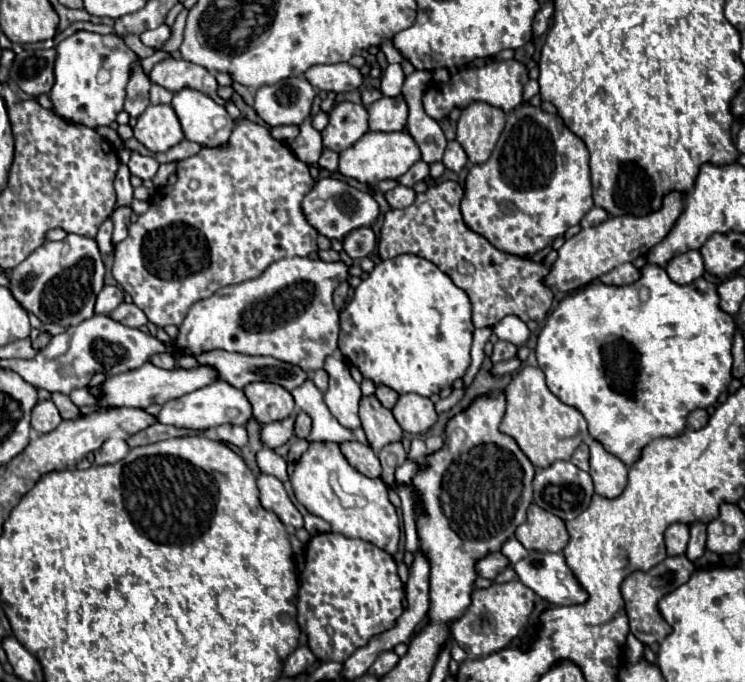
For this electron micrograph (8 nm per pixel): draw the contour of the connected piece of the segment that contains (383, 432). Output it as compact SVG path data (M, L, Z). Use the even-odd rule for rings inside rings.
M363 395L361 397L359 417L361 417L363 431L365 431L365 435L367 435L373 451L379 451L387 443L403 439L403 431L397 425L393 413L389 409L385 409L377 401L375 395L369 395L369 397Z

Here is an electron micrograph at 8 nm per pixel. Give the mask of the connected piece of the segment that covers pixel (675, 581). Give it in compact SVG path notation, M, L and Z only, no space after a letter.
M677 555L677 557L667 557L665 561L657 563L649 571L633 571L631 575L627 575L627 579L621 585L621 593L623 593L625 609L627 609L627 615L629 615L631 633L641 643L651 645L655 641L663 641L671 633L671 627L661 617L661 613L657 609L657 603L659 603L659 599L663 595L671 593L673 589L677 589L679 585L683 585L685 581L689 581L689 577L693 575L693 571L695 571L695 565L685 555Z

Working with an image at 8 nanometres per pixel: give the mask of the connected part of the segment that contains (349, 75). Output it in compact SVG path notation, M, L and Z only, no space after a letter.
M349 63L315 65L305 73L305 79L317 89L333 91L333 93L353 91L363 83L361 71Z

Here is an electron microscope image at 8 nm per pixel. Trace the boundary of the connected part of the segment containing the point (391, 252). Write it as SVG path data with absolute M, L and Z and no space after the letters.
M443 181L439 185L431 185L425 193L419 193L411 207L391 209L385 213L379 235L379 257L393 259L397 255L411 253L435 263L469 295L475 327L493 327L505 315L517 315L521 321L535 319L541 323L553 303L553 291L543 285L547 267L543 263L503 253L485 237L467 229L459 211L461 197L463 187L459 183Z

